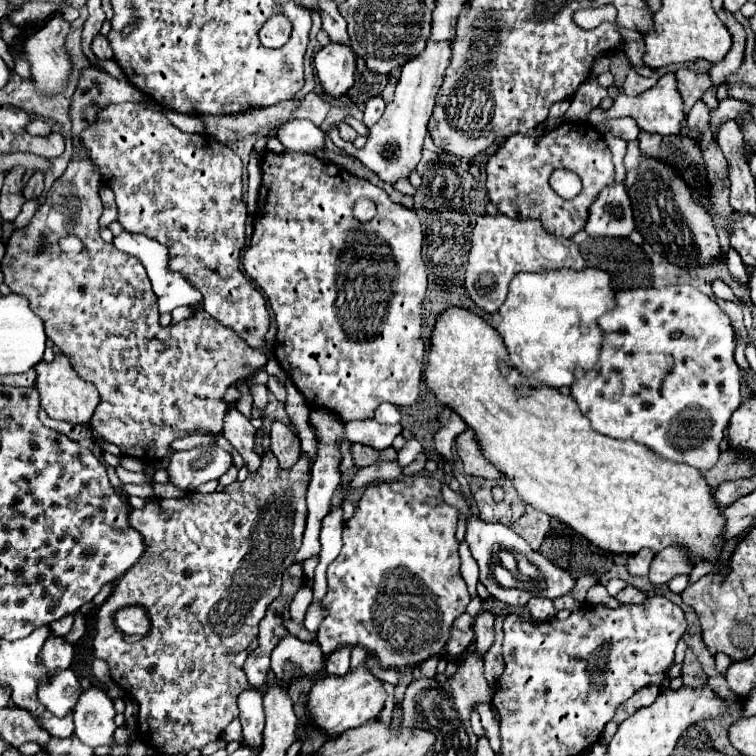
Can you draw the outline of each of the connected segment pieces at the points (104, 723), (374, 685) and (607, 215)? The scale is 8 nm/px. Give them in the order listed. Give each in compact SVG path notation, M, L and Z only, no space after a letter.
M85 690L73 712L77 724L77 738L91 748L111 744L113 732L117 728L113 722L115 714L117 712L113 708L113 700L103 690Z
M361 664L359 668L351 668L345 676L323 674L315 678L309 692L309 712L313 712L313 720L317 720L317 724L321 724L325 732L331 732L331 736L339 736L349 728L357 728L377 718L385 708L385 700L385 684L365 664Z
M613 182L599 192L595 202L589 206L585 230L589 236L609 238L629 238L633 234L635 220L625 182Z

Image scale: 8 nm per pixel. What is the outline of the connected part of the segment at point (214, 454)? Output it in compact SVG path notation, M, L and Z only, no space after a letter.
M199 446L193 450L175 452L167 466L169 482L179 490L191 492L209 480L221 478L231 462L231 456L219 446Z

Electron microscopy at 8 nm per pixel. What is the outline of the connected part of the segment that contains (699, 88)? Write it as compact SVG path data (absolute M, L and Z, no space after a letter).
M677 70L677 86L679 92L685 100L685 108L687 112L693 108L693 104L711 88L711 80L707 74L695 74L691 70Z

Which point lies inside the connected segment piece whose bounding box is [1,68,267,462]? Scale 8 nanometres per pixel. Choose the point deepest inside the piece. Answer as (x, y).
(156, 385)

